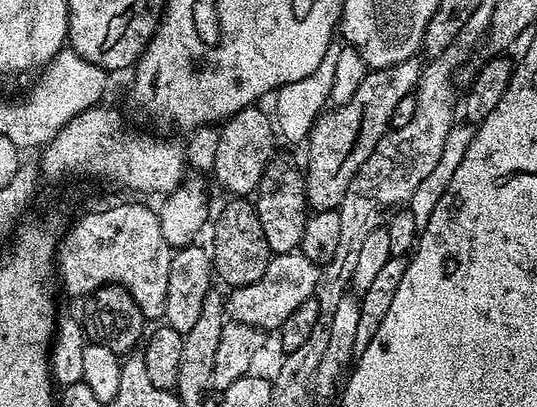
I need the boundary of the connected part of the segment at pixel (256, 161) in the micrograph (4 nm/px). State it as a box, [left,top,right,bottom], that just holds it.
[210,106,277,198]

